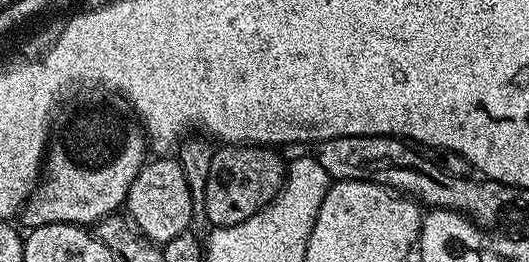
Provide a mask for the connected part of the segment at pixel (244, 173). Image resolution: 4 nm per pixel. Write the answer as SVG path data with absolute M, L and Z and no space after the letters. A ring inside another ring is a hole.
M224 145L215 150L209 164L209 180L205 184L205 212L212 227L241 224L260 212L283 189L285 162L274 149L265 146Z

